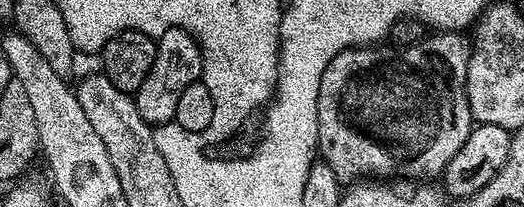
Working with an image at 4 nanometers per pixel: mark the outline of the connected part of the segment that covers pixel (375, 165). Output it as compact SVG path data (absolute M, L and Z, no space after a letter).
M437 31L432 35L426 36L424 41L407 45L404 47L388 47L389 49L381 49L385 47L358 47L356 49L345 49L339 55L335 55L335 59L331 59L331 63L327 63L327 67L323 71L323 75L319 79L319 99L317 100L317 148L319 150L320 160L327 163L327 167L331 167L331 171L335 173L338 181L342 183L356 183L362 179L437 179L442 176L447 167L447 163L451 163L451 159L455 159L455 151L459 151L459 147L463 147L463 143L467 143L467 135L473 129L475 124L469 104L467 103L467 95L465 94L465 80L467 79L467 63L469 62L469 54L471 52L471 41L464 32L461 31Z

